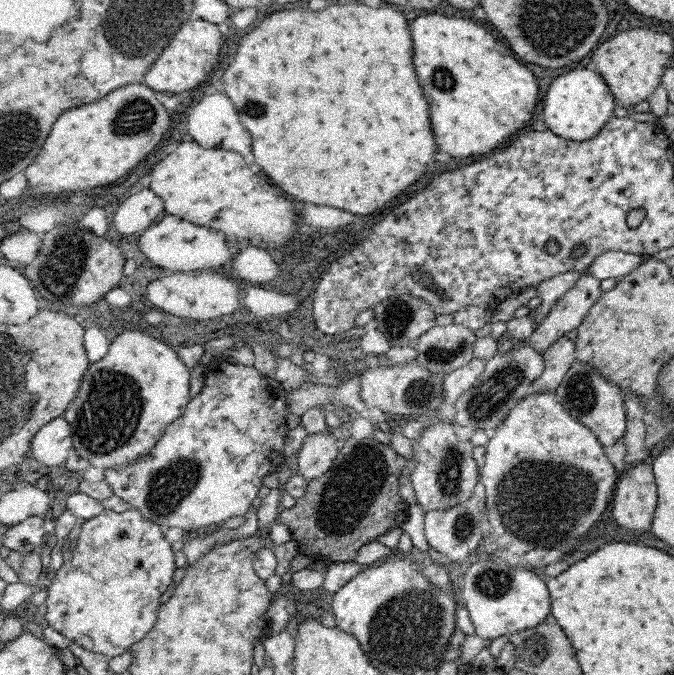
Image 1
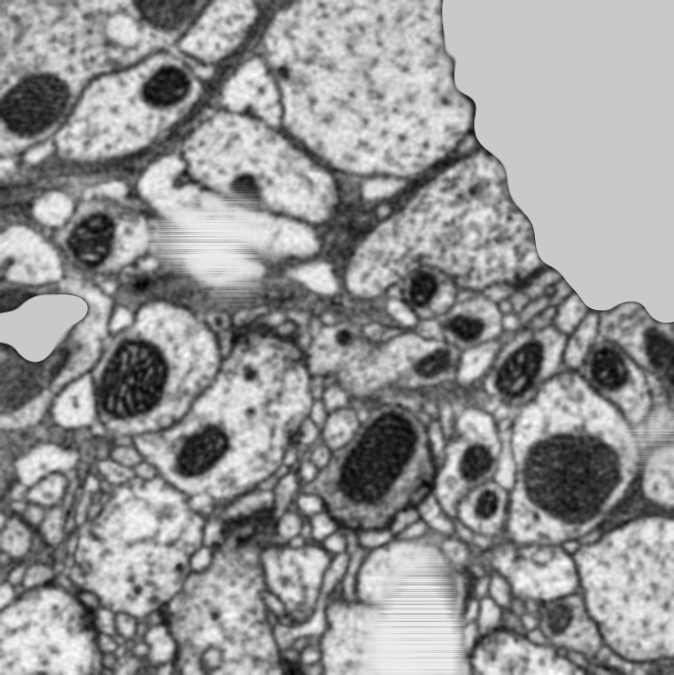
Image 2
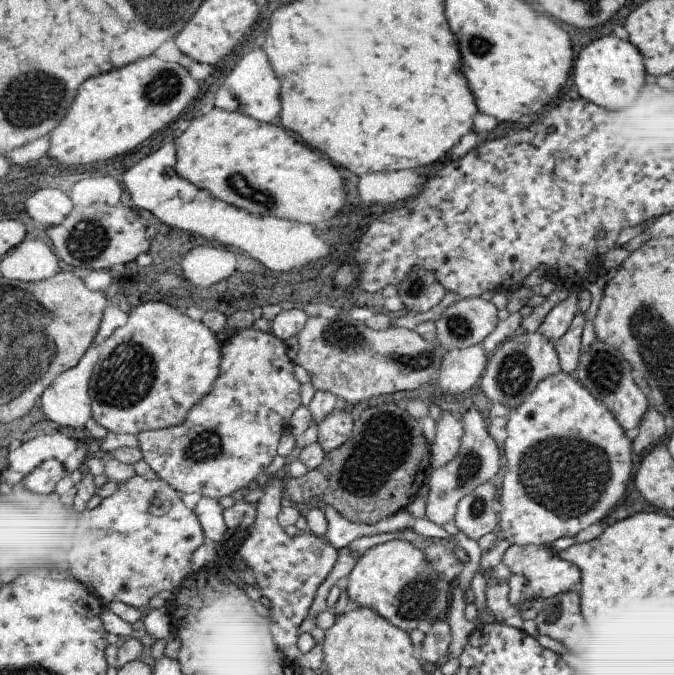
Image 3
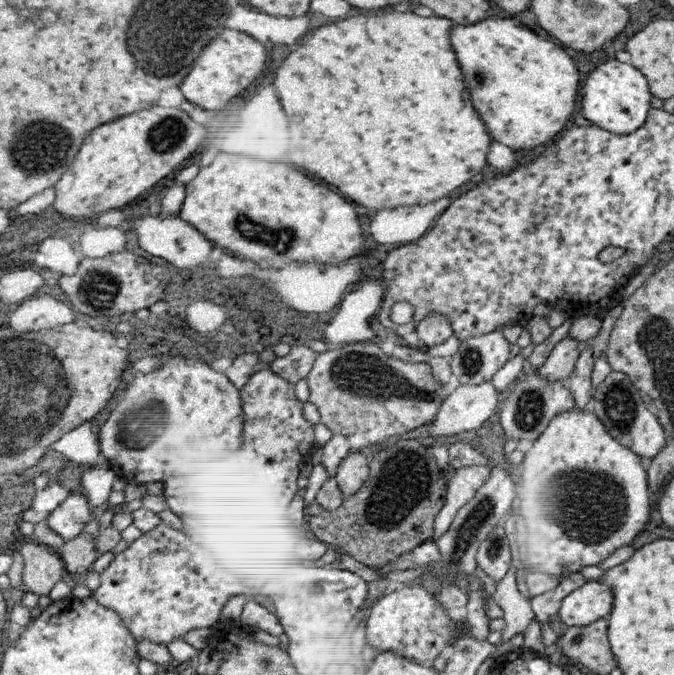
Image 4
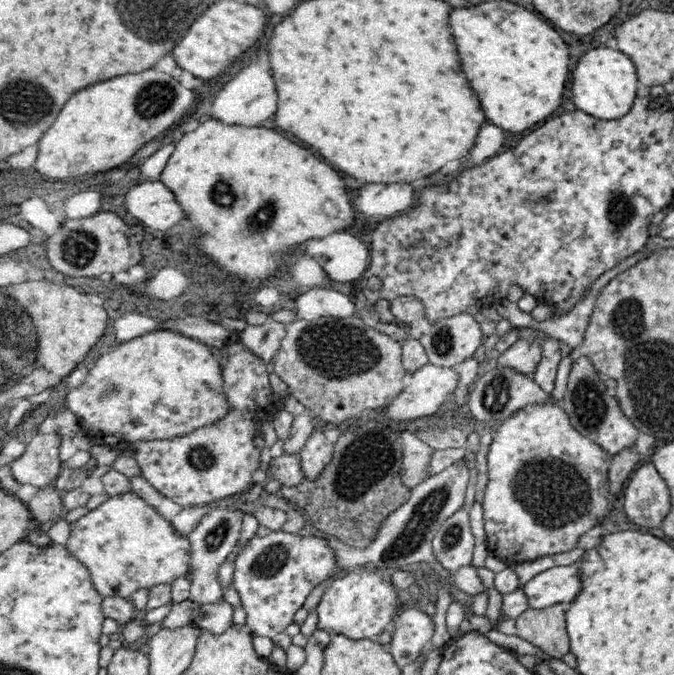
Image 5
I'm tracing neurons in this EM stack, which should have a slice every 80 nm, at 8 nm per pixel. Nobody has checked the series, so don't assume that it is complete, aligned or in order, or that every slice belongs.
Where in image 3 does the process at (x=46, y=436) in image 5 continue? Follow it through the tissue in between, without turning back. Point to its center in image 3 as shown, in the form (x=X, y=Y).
(x=42, y=481)

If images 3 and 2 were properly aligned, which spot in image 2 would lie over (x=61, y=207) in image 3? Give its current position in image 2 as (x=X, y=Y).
(x=68, y=213)

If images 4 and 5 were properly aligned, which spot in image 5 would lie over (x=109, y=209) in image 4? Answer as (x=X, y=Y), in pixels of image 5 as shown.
(x=89, y=166)

